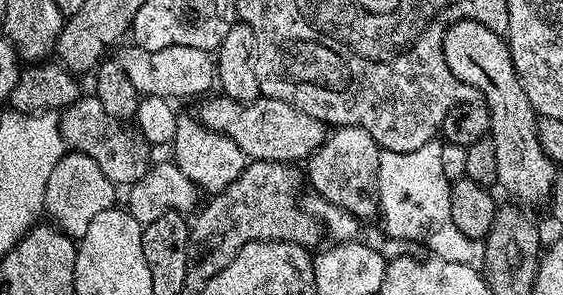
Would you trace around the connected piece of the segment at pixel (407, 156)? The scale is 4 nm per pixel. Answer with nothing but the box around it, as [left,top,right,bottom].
[377,140,484,267]

